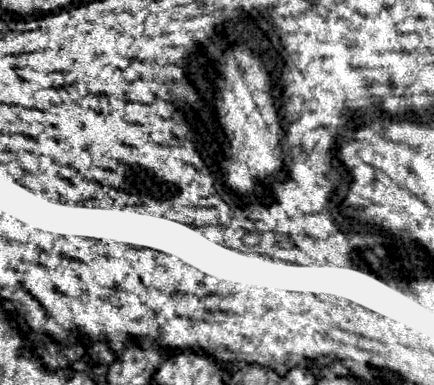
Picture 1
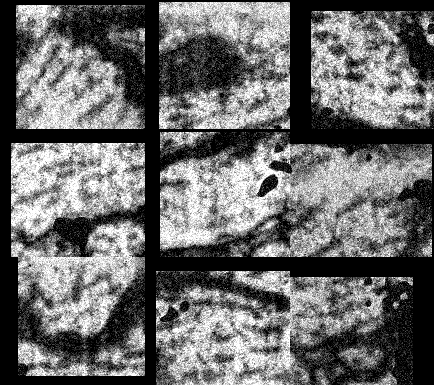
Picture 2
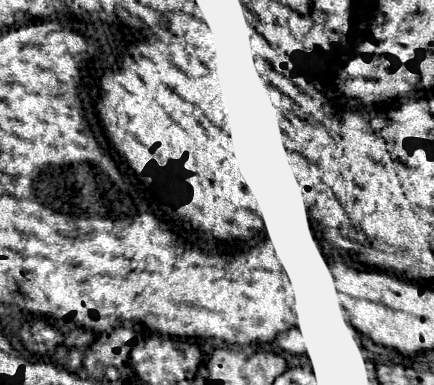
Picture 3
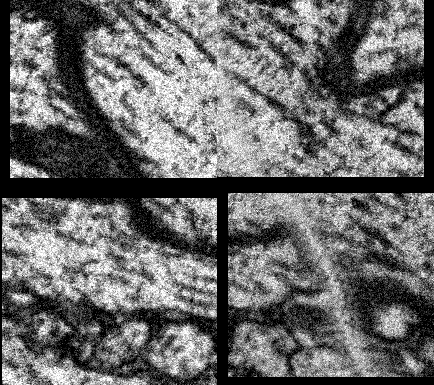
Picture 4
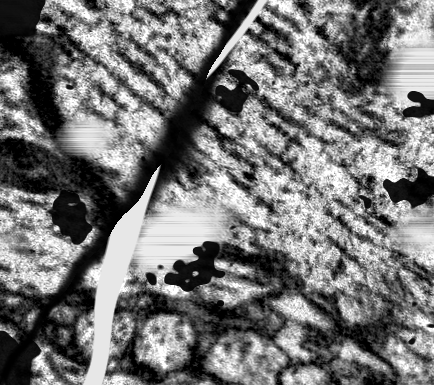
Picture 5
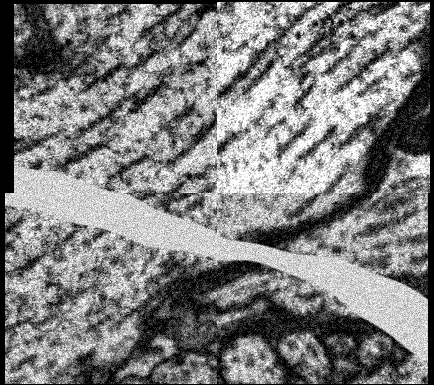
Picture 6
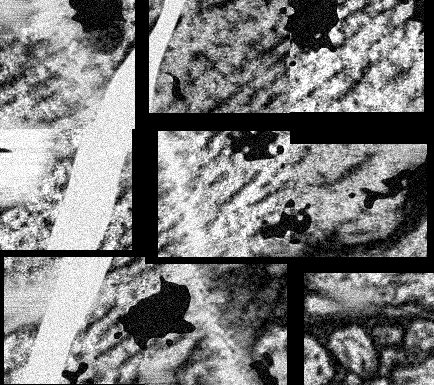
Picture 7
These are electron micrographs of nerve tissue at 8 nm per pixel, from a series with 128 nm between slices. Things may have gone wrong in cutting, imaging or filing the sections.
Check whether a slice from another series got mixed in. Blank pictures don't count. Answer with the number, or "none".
none

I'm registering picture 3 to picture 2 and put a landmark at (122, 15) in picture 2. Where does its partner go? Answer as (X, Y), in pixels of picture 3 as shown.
(148, 16)

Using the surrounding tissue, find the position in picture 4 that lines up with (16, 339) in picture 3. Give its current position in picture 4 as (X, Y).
(31, 332)

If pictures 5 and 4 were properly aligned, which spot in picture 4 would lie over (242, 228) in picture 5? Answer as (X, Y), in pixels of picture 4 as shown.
(251, 216)

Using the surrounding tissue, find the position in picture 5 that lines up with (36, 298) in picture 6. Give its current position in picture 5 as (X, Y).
(392, 283)

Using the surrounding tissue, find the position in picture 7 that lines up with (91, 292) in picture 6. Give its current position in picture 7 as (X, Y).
(118, 294)

